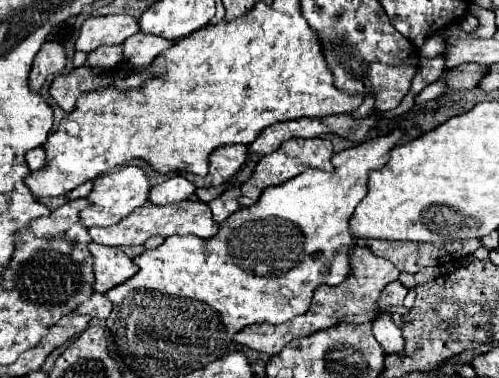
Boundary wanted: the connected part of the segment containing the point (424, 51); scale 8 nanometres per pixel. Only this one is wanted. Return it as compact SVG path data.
M441 33L431 35L431 37L423 43L423 47L421 47L421 57L425 57L425 59L437 57L437 55L441 55L441 53L445 51L445 47L447 47L447 43L441 41Z

